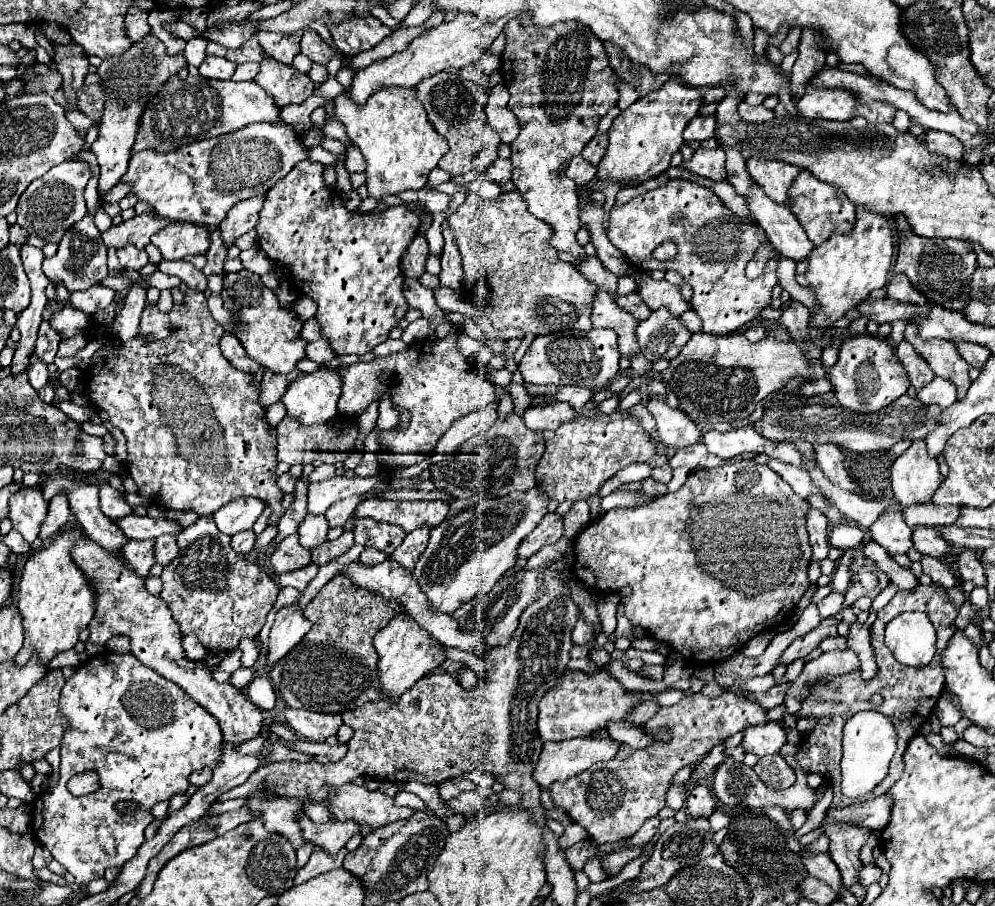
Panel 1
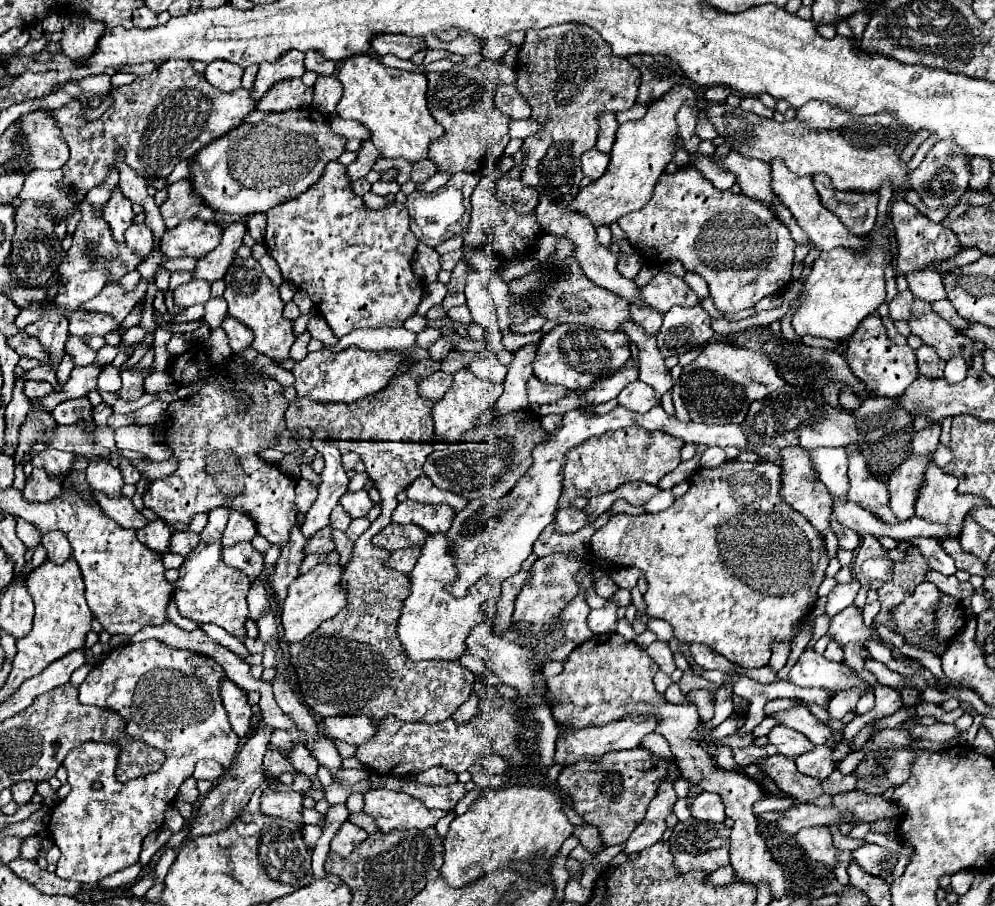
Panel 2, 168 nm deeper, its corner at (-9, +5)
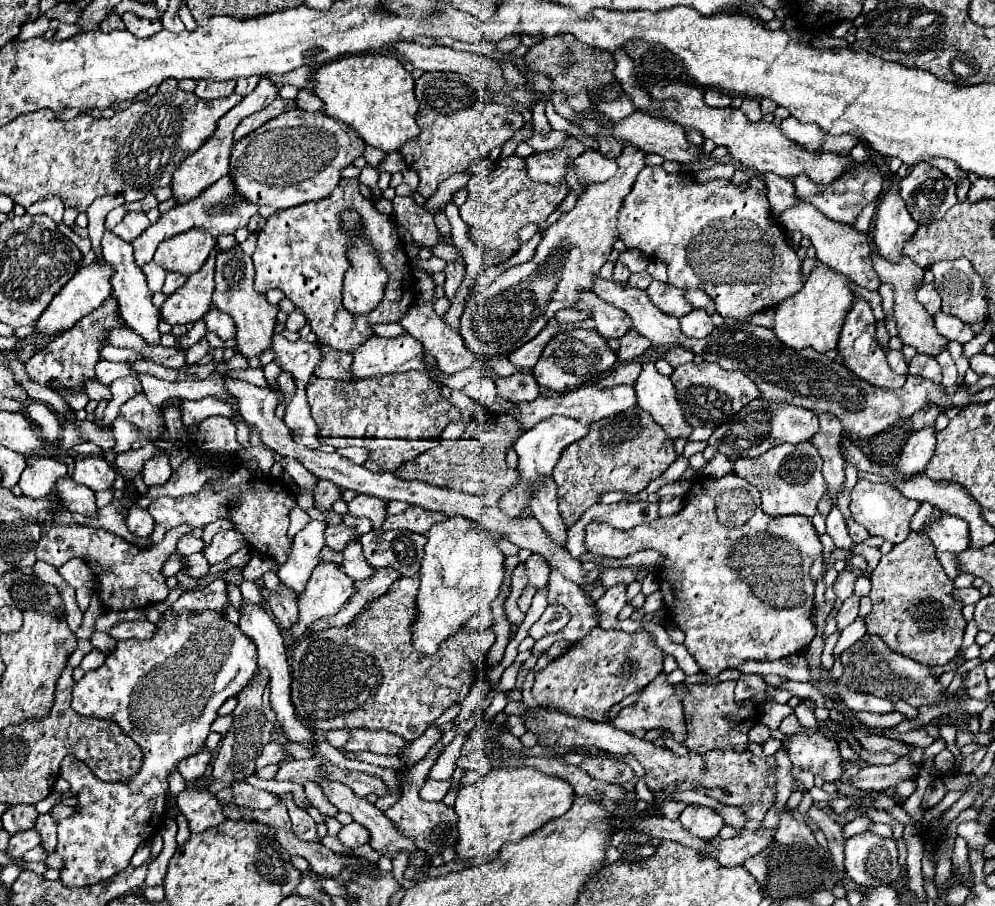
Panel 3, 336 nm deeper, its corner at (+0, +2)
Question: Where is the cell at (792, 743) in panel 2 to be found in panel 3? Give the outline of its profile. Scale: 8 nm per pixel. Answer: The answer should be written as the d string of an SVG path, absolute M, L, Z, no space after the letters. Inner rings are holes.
M822 731L812 735L794 735L784 741L784 749L788 751L794 767L820 775L824 783L836 783L844 773L844 759L838 751L838 741L834 737L826 737Z

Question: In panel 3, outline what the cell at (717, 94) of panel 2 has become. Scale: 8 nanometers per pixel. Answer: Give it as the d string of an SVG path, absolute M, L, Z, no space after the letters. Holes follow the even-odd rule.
M706 89L704 91L704 101L710 105L710 107L728 107L732 105L732 97L720 89Z

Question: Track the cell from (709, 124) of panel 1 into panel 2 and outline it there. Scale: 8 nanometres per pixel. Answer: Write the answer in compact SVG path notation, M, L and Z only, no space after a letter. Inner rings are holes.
M701 110L699 116L697 116L697 128L695 128L695 134L701 138L701 140L713 140L717 136L715 132L715 126L707 120L707 114Z

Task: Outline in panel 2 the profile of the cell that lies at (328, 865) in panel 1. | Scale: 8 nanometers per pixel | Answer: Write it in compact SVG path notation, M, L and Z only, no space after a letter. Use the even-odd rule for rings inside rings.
M343 822L341 828L337 830L335 838L331 840L331 854L339 854L339 856L349 856L363 840L367 838L367 832L351 822Z

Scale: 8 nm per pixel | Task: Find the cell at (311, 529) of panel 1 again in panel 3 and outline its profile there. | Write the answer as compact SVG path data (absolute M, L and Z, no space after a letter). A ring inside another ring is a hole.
M352 541L344 551L344 563L342 571L352 579L370 579L374 575L374 567L366 563L366 557L362 553L360 541Z

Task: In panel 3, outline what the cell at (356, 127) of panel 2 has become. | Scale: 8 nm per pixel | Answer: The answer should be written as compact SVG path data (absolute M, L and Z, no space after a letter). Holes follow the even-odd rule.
M366 147L366 151L364 151L364 159L374 167L374 169L378 169L378 165L386 159L386 153L384 151L378 151L378 149L374 149L374 147Z

